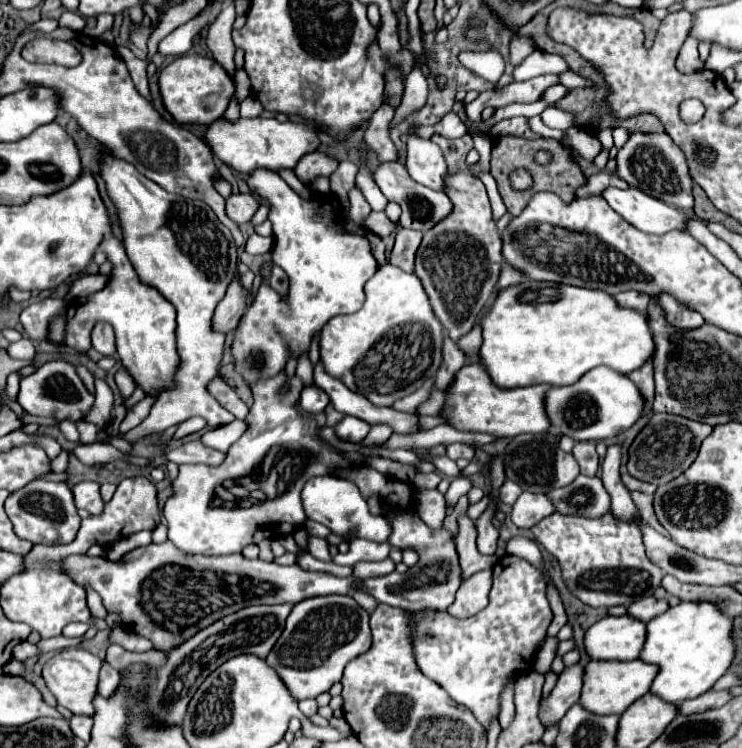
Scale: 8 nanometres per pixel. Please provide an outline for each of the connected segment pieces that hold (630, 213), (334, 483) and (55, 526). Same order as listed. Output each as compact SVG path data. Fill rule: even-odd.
M606 188L602 198L618 212L626 222L648 234L666 234L672 230L684 230L688 214L662 200L644 194L638 188Z
M336 476L312 478L306 482L306 486L302 490L302 502L304 502L304 510L306 510L308 518L328 526L334 534L348 536L352 530L356 530L356 538L368 538L374 542L388 542L388 536L392 532L392 522L382 514L380 516L370 514L364 496L360 494L358 486L350 480L336 478Z
M30 482L6 498L6 514L14 524L14 532L34 544L68 544L76 538L80 528L80 516L74 506L72 492L64 482Z

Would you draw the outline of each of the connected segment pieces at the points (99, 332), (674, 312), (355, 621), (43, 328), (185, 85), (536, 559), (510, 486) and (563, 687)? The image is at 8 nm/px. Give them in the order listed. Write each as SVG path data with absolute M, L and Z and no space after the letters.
M96 322L94 330L92 330L92 348L98 350L104 356L114 356L116 348L114 348L114 330L110 324L106 322Z
M662 294L660 296L660 306L666 310L668 322L672 322L672 326L696 328L696 326L702 326L704 324L702 316L696 310L680 304L672 294Z
M316 596L294 606L286 628L266 662L280 674L296 700L316 698L342 680L344 668L356 656L366 654L372 646L368 612L350 596Z
M48 298L40 302L32 302L20 314L20 324L24 326L26 334L34 340L46 340L48 324L52 316L64 314L64 302L58 298Z
M184 54L166 66L160 74L160 92L166 110L180 124L210 124L222 118L234 94L230 74L212 58L198 54Z
M514 536L514 538L510 538L506 550L508 550L508 554L520 556L520 558L532 562L534 566L544 568L544 562L542 562L542 554L540 554L538 544L534 540L526 538L526 536Z
M506 480L504 486L502 486L502 492L500 492L500 500L502 500L504 504L510 504L510 506L512 506L512 504L518 500L520 494L522 494L520 486L516 486L516 482L512 482L512 480Z
M582 664L564 668L552 694L540 704L540 720L544 726L558 722L566 714L566 710L578 702L582 692L582 676L584 676Z

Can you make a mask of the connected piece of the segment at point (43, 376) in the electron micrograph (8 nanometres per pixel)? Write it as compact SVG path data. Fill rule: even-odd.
M52 360L52 362L46 362L42 368L38 368L34 374L24 376L20 380L20 392L18 392L16 402L24 408L24 412L28 412L32 416L54 416L56 420L70 418L76 424L76 428L80 432L80 440L84 444L96 442L98 426L82 420L82 416L90 410L90 406L94 402L94 396L84 388L84 384L78 378L74 366L70 366L68 362Z

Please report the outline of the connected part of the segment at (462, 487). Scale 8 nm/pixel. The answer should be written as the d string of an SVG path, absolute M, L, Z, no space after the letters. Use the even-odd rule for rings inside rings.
M460 476L460 478L452 480L452 484L450 484L448 492L444 494L444 498L446 498L446 508L456 506L458 498L460 498L460 496L464 496L464 494L468 494L468 492L470 492L470 488L472 488L472 482L470 482L468 478L464 478L464 476Z

